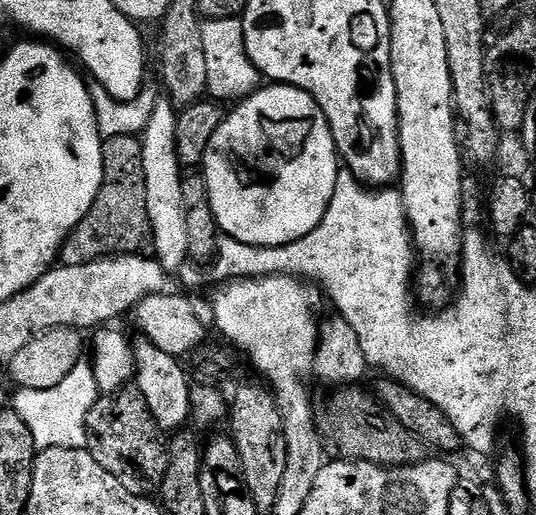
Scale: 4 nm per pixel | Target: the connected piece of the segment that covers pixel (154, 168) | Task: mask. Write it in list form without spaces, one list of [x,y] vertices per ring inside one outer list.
[[[163,98],[156,103],[147,128],[141,134],[143,141],[143,165],[145,166],[145,198],[149,202],[149,222],[153,230],[154,259],[167,272],[178,273],[188,260],[189,230],[185,226],[187,207],[181,202],[181,186],[185,169],[177,158],[177,109],[170,99]]]

